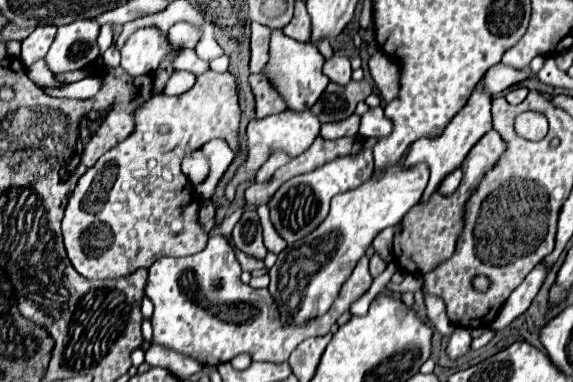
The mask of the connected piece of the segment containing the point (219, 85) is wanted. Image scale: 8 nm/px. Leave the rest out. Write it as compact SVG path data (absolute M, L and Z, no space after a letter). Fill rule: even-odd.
M206 70L198 76L192 90L182 96L154 96L144 106L136 110L136 130L116 148L108 150L98 162L80 178L74 194L68 200L62 236L66 254L74 270L84 278L122 278L132 274L138 268L150 268L162 256L190 256L206 248L208 234L198 222L200 196L180 170L180 162L190 150L200 150L206 142L222 138L230 142L230 148L240 152L240 106L234 76L230 72L212 72Z

